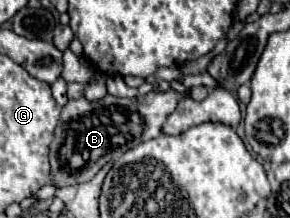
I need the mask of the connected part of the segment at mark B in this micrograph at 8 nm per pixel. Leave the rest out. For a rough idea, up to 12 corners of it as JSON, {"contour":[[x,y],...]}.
{"contour":[[183,95],[69,99],[49,185],[91,181],[113,153],[157,137]]}

